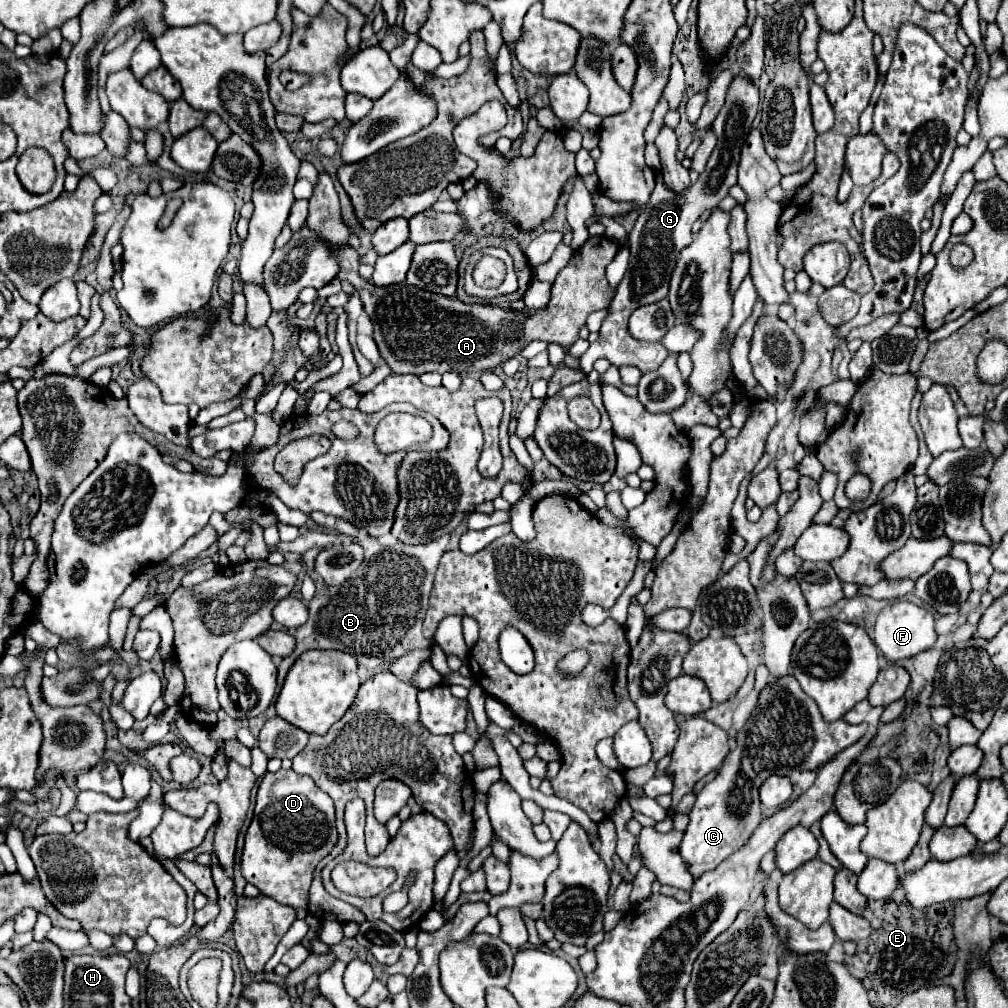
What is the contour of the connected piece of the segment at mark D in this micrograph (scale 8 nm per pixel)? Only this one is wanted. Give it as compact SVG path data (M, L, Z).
M294 769L266 773L258 787L256 809L240 859L240 871L246 883L256 885L262 895L272 897L282 905L308 909L312 873L338 839L334 821L334 803L310 777L298 775Z

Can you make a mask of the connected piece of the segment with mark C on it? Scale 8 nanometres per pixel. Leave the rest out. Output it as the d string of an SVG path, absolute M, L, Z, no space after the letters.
M792 675L772 681L770 687L760 693L758 703L768 705L752 711L748 723L738 733L736 747L720 767L720 773L698 793L698 799L688 813L690 823L684 831L680 855L694 879L716 869L730 853L736 853L752 837L762 821L758 787L766 777L790 775L796 769L818 769L868 731L868 725L850 725L842 719L826 723L818 705L802 691Z

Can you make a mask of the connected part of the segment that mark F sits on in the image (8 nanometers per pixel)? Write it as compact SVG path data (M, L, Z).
M894 601L892 605L886 605L876 619L874 643L890 663L914 657L914 655L930 649L936 643L934 617L928 609L918 607L910 601Z

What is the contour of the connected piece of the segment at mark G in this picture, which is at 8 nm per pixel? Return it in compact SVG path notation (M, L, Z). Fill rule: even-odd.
M736 75L734 81L730 83L726 103L720 109L718 117L714 119L714 133L718 137L718 145L714 147L714 153L710 155L710 161L706 165L706 171L690 185L690 189L678 197L672 193L662 179L656 181L656 187L652 191L650 201L644 205L640 217L636 219L634 229L628 235L630 241L630 265L620 281L610 313L604 319L600 327L600 339L588 347L588 351L580 359L580 369L588 375L592 371L592 365L596 359L608 359L612 365L622 367L622 365L634 365L642 373L648 373L650 369L658 369L662 361L670 355L662 343L644 343L636 341L628 333L628 317L632 315L634 309L660 301L668 295L668 283L670 275L674 271L674 265L678 261L678 253L692 241L692 223L706 211L706 209L716 209L718 203L728 195L730 187L736 185L736 171L738 171L738 161L740 161L740 149L752 129L752 121L758 113L758 87L750 83L748 79Z

